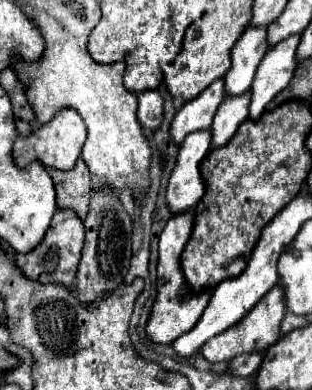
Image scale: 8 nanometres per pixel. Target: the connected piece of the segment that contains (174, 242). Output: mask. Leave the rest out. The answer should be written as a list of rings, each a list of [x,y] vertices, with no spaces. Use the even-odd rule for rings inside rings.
[[[193,212],[187,214],[179,214],[179,216],[171,216],[159,236],[159,260],[157,260],[157,296],[149,314],[149,322],[145,326],[147,338],[153,344],[169,344],[173,340],[177,340],[181,334],[189,332],[197,320],[201,318],[207,302],[209,302],[209,294],[193,294],[191,288],[183,282],[183,274],[179,268],[179,258],[181,252],[189,240],[191,234],[191,226],[193,226]]]

